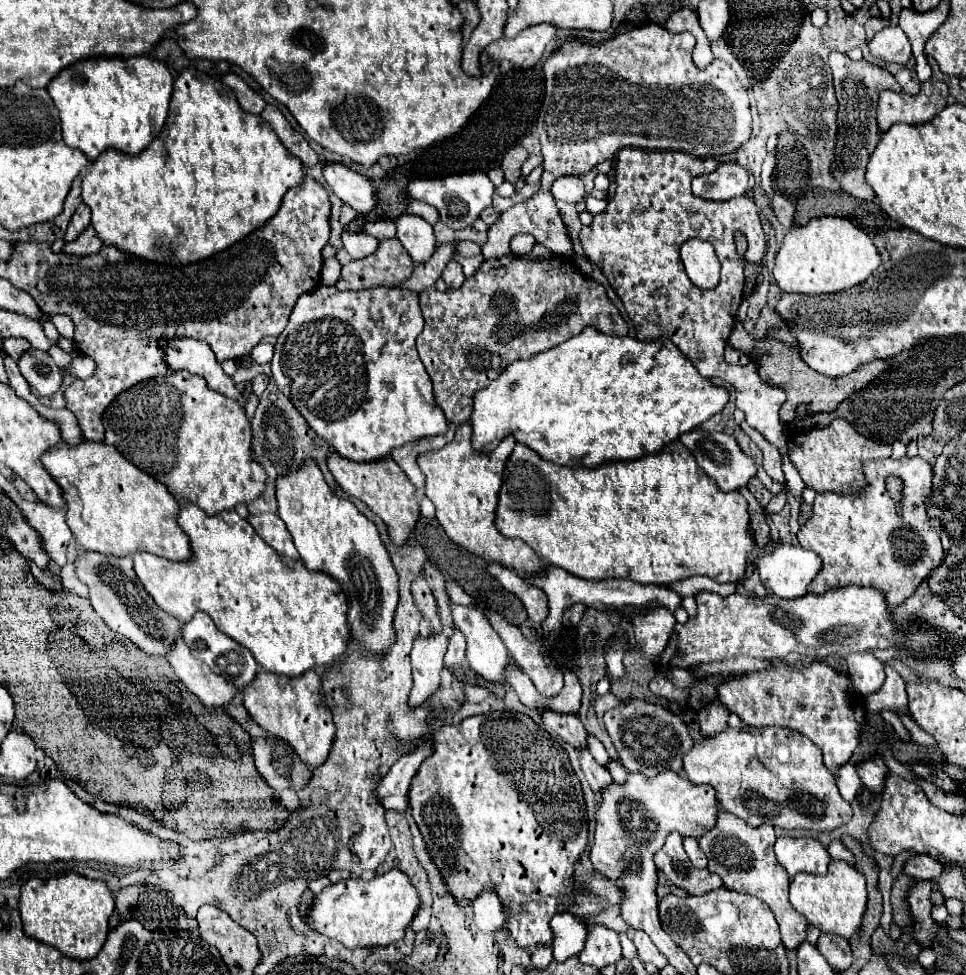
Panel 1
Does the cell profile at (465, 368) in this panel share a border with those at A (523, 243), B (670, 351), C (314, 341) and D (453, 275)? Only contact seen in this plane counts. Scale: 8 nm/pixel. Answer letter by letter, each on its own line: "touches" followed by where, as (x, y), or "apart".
A: touches (517, 254)
B: touches (538, 353)
C: touches (423, 364)
D: touches (459, 286)

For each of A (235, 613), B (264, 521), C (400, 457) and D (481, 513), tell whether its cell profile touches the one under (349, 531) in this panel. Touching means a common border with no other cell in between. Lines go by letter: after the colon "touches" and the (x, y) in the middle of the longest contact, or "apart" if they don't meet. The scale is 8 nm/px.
A: touches (341, 591)
B: touches (290, 534)
C: apart
D: apart

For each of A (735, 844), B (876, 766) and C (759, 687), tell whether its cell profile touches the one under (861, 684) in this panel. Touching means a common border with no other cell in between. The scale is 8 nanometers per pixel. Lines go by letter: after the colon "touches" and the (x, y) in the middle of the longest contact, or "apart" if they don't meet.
A: apart
B: apart
C: touches (853, 687)

